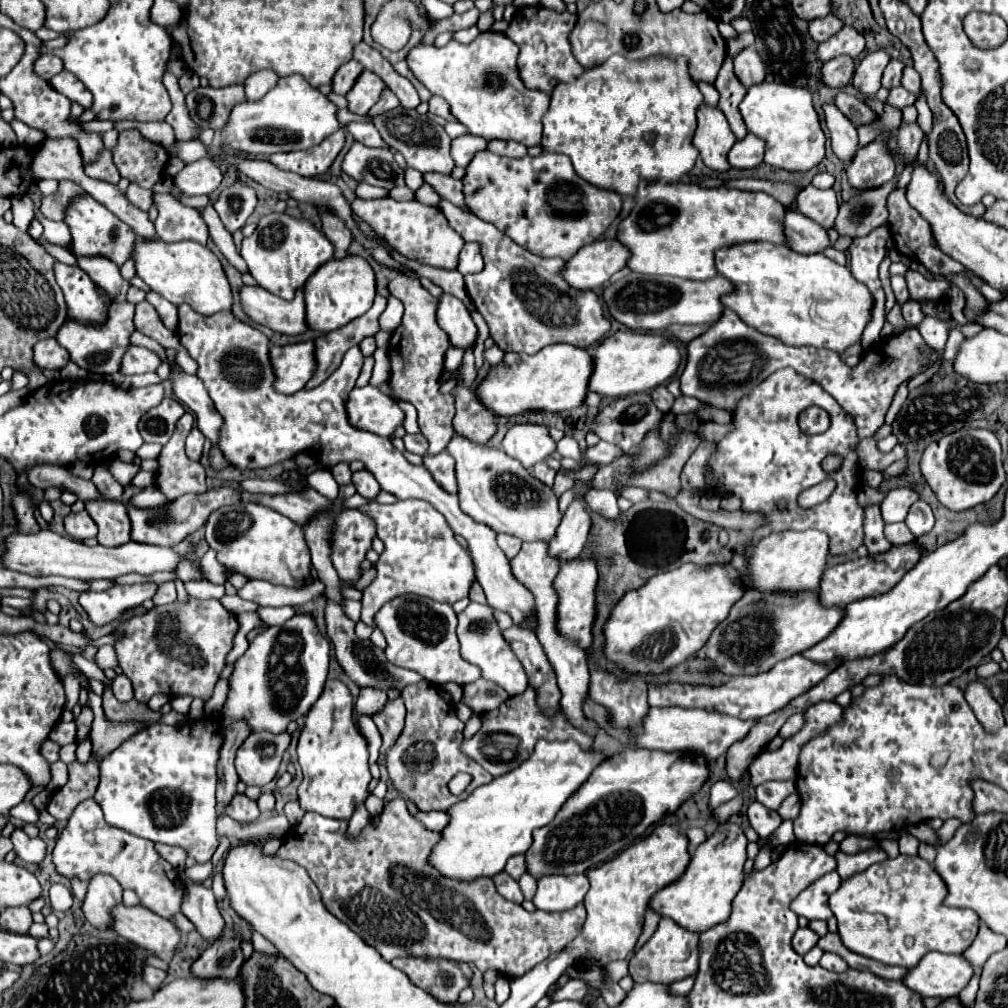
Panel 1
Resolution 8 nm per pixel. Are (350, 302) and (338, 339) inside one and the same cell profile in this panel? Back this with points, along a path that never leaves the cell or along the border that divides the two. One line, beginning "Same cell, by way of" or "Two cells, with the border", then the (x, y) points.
Two cells, with the border (322, 333), (341, 329), (343, 326), (348, 325), (349, 322), (355, 320), (355, 318), (363, 316), (373, 305), (376, 295)

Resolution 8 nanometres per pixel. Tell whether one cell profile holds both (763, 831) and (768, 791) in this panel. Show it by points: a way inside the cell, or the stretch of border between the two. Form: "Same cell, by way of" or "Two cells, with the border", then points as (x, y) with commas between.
Two cells, with the border (754, 799), (756, 801), (759, 801), (763, 806), (766, 806), (771, 810), (777, 811)

